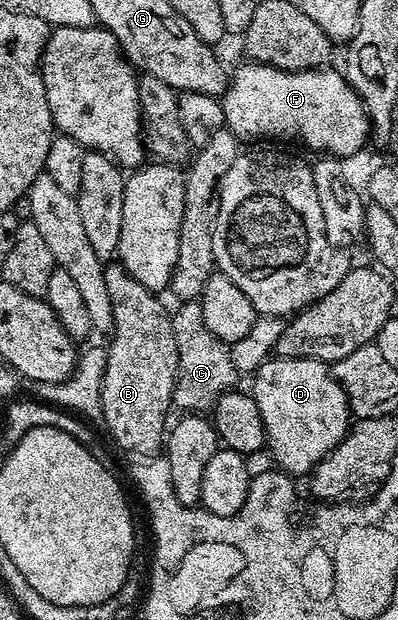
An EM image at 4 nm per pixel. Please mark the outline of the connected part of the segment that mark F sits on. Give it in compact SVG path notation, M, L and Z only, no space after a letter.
M252 60L244 63L228 79L225 93L220 99L225 113L224 125L239 140L245 138L282 138L285 142L302 142L322 155L349 160L361 150L361 145L371 138L368 112L359 95L349 86L340 69L280 70Z

